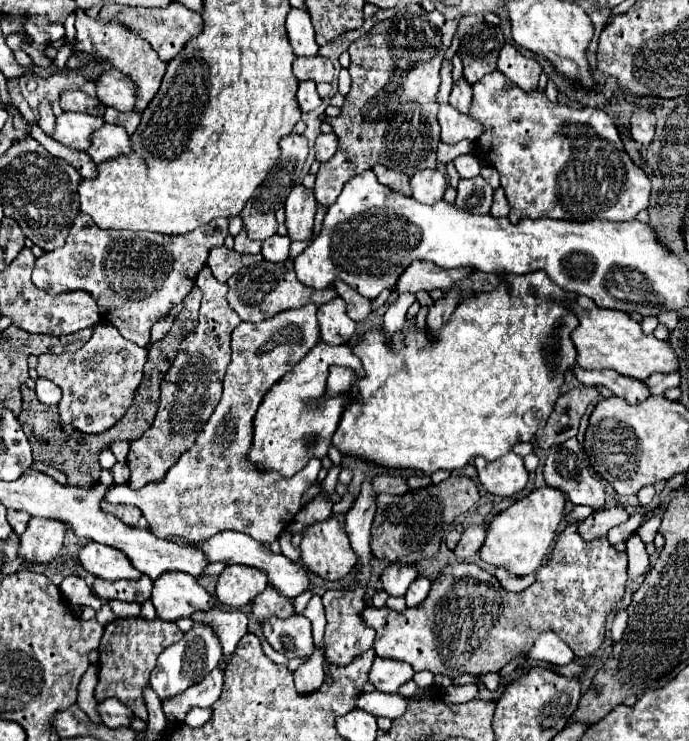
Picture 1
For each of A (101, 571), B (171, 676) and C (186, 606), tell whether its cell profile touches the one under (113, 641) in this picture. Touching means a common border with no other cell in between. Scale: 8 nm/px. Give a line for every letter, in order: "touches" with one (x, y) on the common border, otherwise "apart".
A: apart
B: touches (159, 654)
C: touches (165, 620)

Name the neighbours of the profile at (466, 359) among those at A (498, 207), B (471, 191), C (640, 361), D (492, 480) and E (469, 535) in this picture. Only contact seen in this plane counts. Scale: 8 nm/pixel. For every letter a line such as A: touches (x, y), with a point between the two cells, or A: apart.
A: apart
B: apart
C: touches (575, 326)
D: touches (488, 459)
E: apart

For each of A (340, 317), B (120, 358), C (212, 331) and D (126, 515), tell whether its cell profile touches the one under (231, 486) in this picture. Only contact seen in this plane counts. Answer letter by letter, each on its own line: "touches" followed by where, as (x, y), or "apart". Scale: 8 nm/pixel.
A: touches (318, 323)
B: apart
C: touches (202, 427)
D: touches (125, 504)

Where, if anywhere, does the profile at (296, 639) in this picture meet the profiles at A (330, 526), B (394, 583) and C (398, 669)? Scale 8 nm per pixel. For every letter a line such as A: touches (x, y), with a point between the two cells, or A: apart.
A: apart
B: apart
C: apart

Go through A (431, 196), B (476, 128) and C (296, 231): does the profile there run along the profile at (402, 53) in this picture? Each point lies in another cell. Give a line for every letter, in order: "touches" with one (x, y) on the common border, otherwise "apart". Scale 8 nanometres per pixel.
A: touches (424, 169)
B: touches (438, 123)
C: touches (314, 196)

